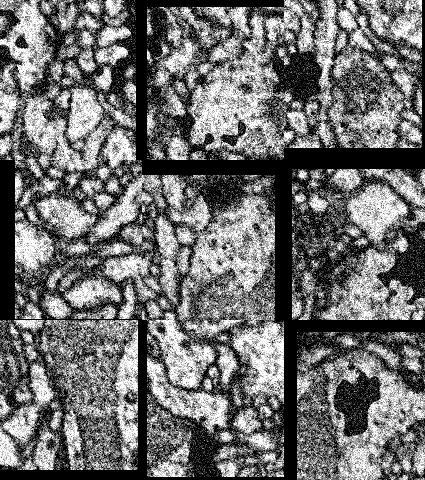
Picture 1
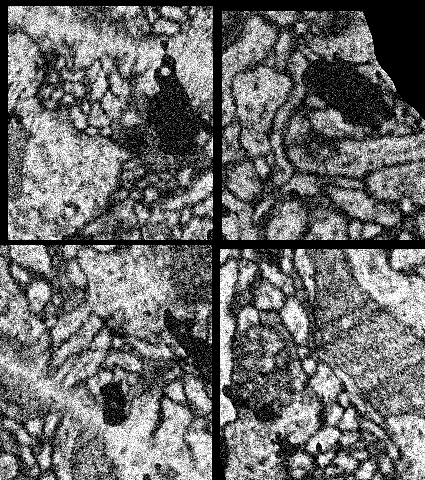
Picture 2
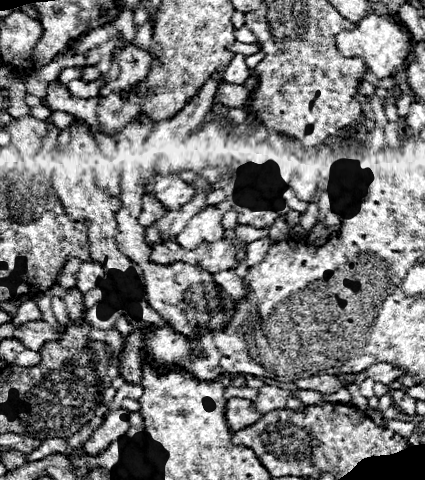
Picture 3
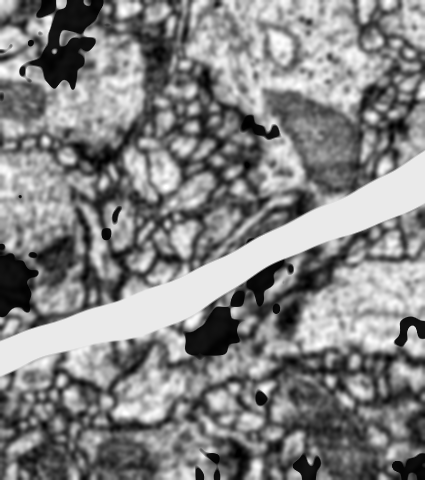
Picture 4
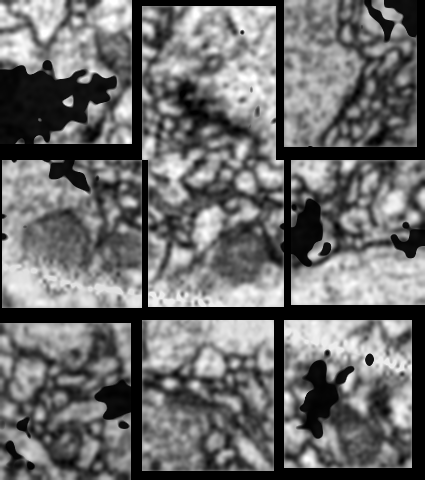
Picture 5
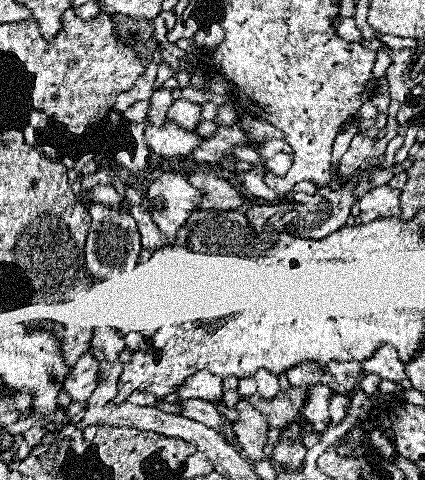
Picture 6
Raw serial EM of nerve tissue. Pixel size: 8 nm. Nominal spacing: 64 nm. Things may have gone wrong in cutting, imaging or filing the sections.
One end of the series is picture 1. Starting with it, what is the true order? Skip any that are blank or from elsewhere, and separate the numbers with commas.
1, 2, 3, 4, 5, 6

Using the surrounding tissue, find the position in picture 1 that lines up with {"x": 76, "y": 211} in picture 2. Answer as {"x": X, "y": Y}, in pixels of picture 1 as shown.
{"x": 359, "y": 363}

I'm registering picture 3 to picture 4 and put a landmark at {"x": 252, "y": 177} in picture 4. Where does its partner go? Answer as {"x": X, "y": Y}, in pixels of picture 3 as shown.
{"x": 272, "y": 256}

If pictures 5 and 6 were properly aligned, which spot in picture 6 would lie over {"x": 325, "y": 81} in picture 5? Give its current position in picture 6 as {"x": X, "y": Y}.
{"x": 331, "y": 82}

